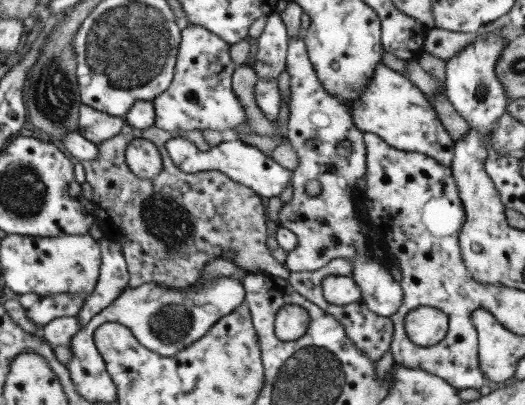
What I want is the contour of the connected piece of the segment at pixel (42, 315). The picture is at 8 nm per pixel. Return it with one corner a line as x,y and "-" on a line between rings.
17,294
17,302
25,312
25,318
33,326
45,326
55,318
75,318
83,308
83,298
71,298
67,294
41,298
37,294

